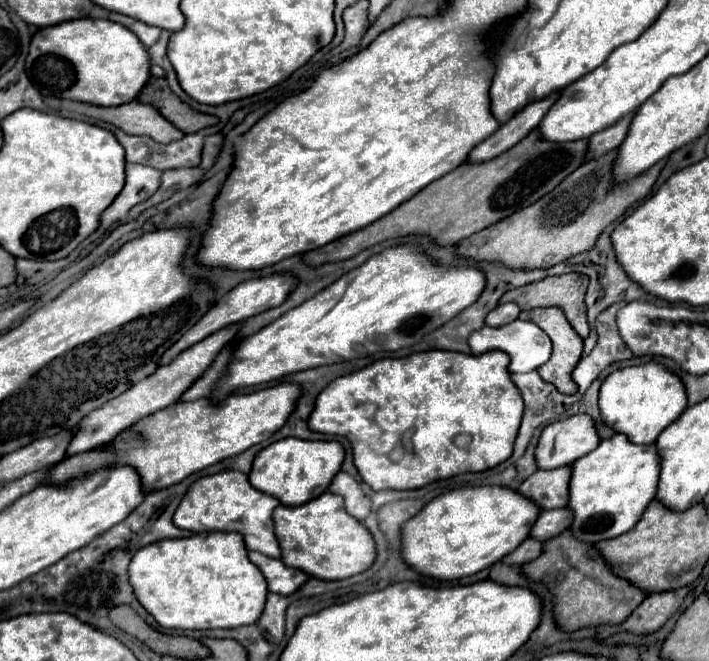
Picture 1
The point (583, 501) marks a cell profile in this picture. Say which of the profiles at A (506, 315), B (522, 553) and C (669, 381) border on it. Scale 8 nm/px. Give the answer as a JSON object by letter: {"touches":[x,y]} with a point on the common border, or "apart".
{"A":"apart","B":"apart","C":{"touches":[632,440]}}

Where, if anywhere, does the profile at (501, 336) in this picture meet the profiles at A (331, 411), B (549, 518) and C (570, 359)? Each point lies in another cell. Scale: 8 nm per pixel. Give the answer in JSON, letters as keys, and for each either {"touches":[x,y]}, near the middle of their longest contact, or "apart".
{"A":{"touches":[499,350]},"B":"apart","C":{"touches":[543,332]}}

